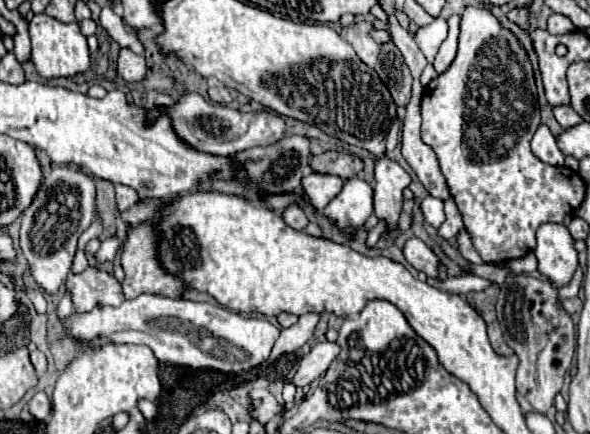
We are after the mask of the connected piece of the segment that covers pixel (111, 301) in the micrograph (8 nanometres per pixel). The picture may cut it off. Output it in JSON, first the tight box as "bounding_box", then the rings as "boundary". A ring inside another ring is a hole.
{"bounding_box":[64,265,124,313],"boundary":[[[88,265],[82,273],[70,273],[64,281],[66,291],[72,295],[74,313],[86,313],[94,307],[120,305],[124,301],[122,285],[106,271]]]}

